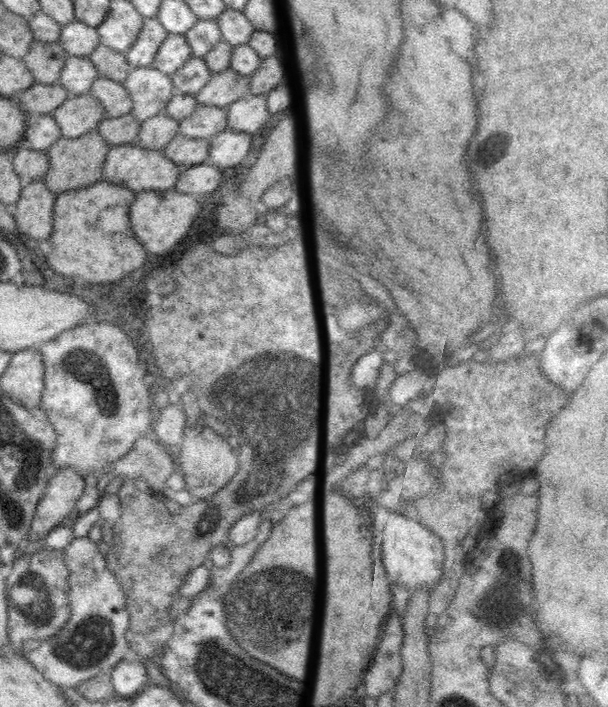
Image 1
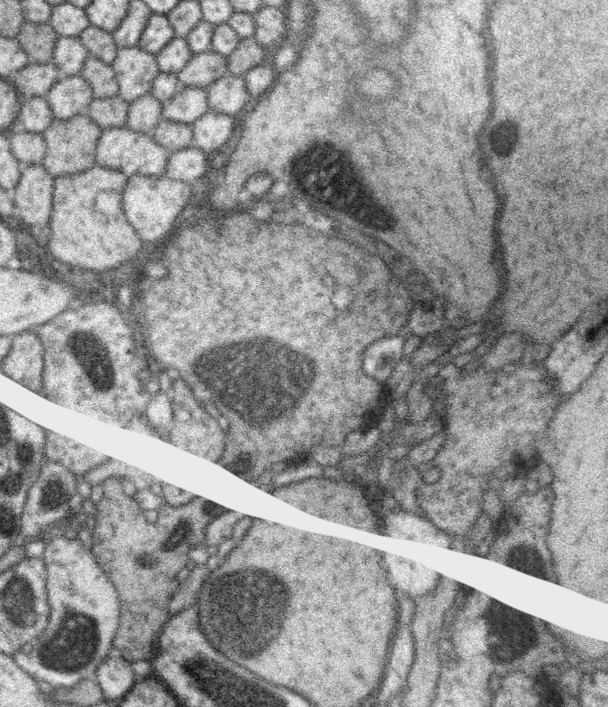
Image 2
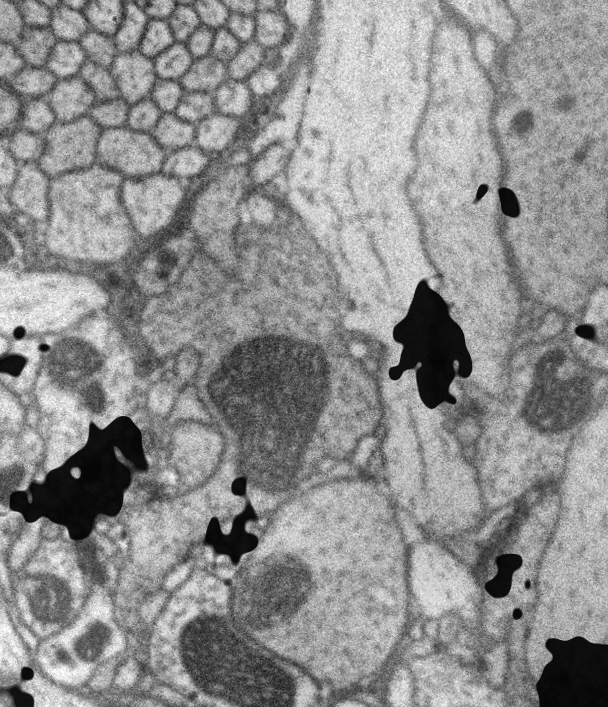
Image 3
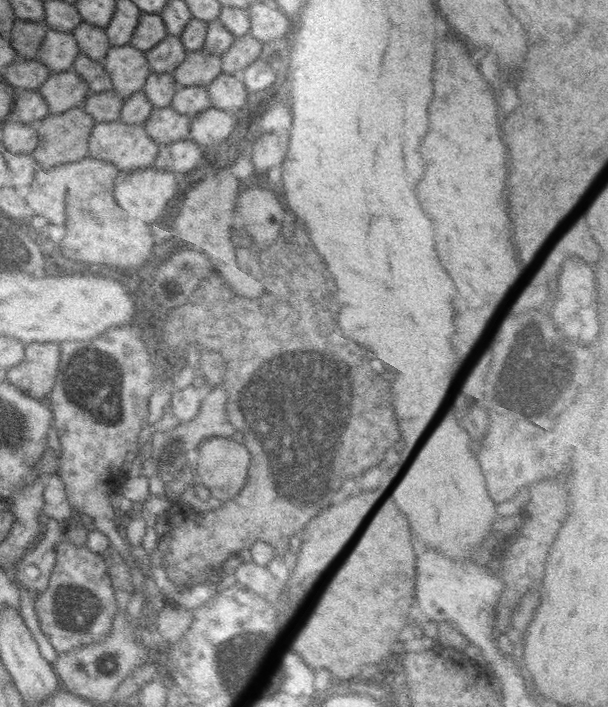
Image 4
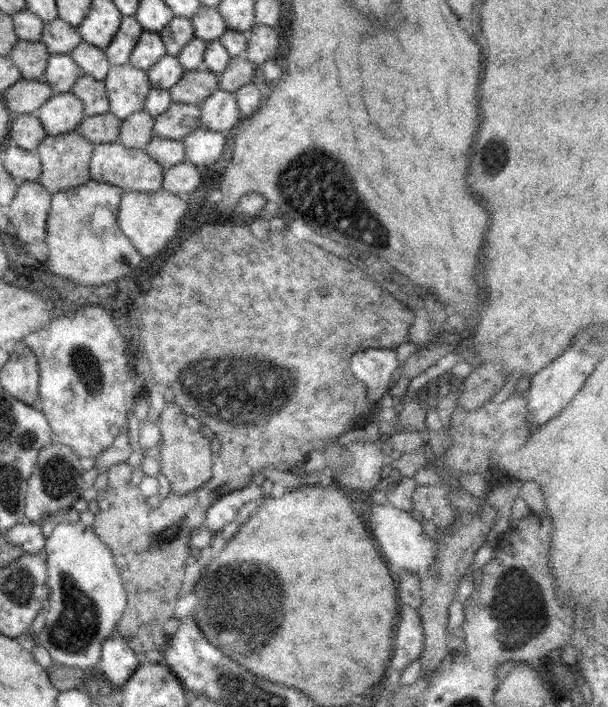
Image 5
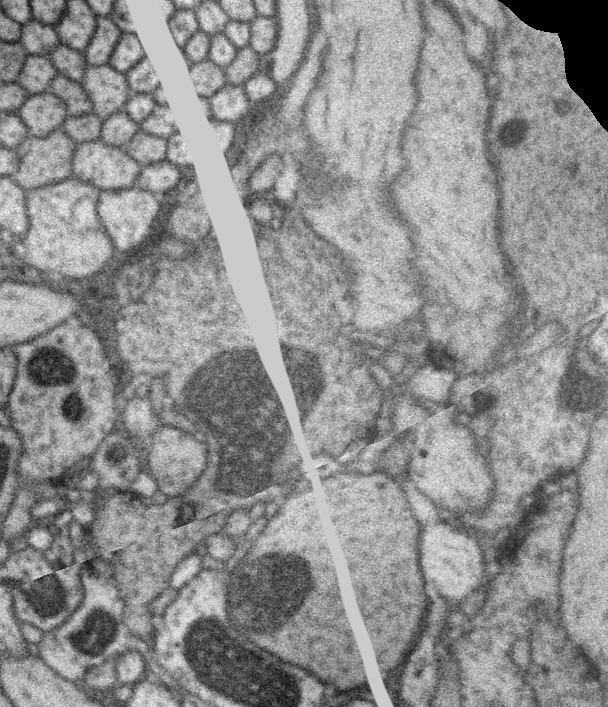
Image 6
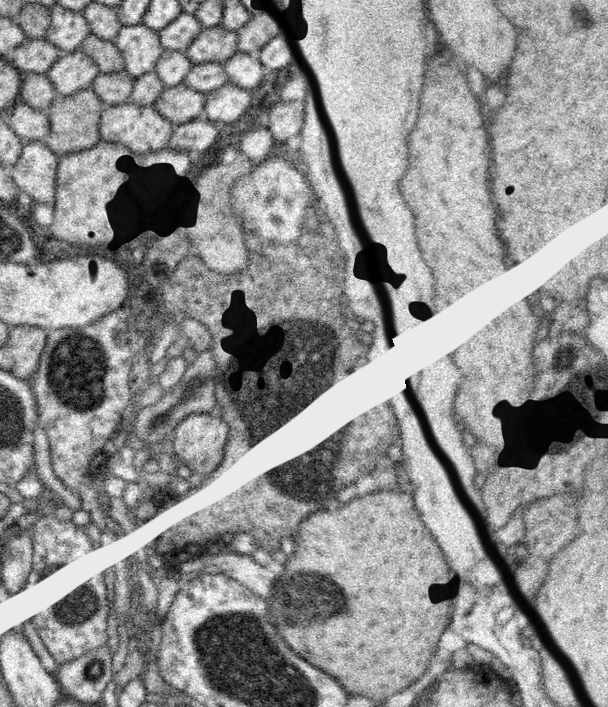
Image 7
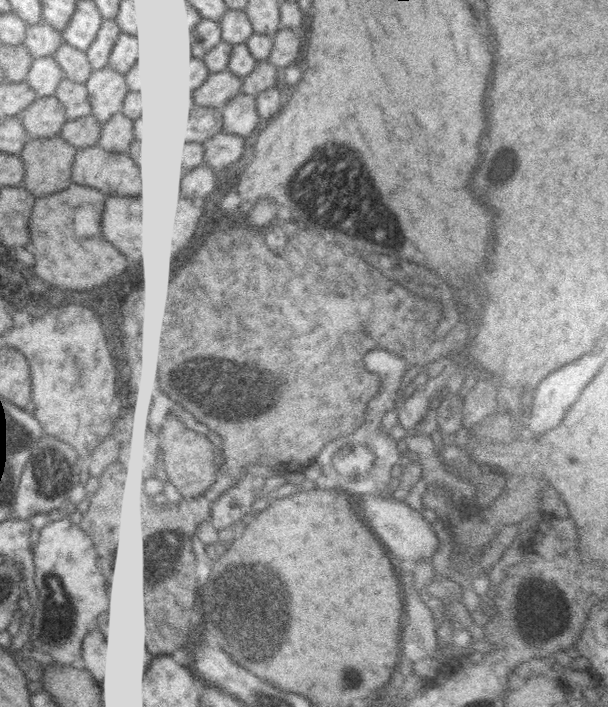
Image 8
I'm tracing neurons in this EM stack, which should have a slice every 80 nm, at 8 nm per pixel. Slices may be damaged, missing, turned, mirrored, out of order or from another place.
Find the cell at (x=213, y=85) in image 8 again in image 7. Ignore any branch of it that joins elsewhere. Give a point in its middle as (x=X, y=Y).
(x=217, y=44)

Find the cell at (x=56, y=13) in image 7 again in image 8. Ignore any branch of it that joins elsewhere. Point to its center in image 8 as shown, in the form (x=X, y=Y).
(x=45, y=77)

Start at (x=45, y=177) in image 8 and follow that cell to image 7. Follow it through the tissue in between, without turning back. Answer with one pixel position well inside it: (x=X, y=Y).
(x=74, y=121)

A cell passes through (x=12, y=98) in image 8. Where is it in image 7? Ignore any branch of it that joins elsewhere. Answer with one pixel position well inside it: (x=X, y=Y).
(x=39, y=55)

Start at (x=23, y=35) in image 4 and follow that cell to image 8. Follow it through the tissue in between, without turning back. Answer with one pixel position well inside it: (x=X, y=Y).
(x=16, y=61)

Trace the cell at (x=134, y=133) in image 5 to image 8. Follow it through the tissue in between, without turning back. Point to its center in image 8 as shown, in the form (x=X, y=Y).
(x=117, y=136)

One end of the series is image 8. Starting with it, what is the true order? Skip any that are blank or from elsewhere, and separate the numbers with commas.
8, 5, 2, 1, 6, 3, 4, 7

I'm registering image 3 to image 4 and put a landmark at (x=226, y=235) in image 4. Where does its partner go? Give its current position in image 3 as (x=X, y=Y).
(x=231, y=235)

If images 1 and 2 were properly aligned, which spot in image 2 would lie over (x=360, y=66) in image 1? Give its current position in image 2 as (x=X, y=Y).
(x=388, y=43)

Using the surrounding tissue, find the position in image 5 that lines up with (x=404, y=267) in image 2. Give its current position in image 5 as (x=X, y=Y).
(x=397, y=282)

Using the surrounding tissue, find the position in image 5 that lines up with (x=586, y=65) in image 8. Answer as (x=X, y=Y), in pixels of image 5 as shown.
(x=571, y=65)

